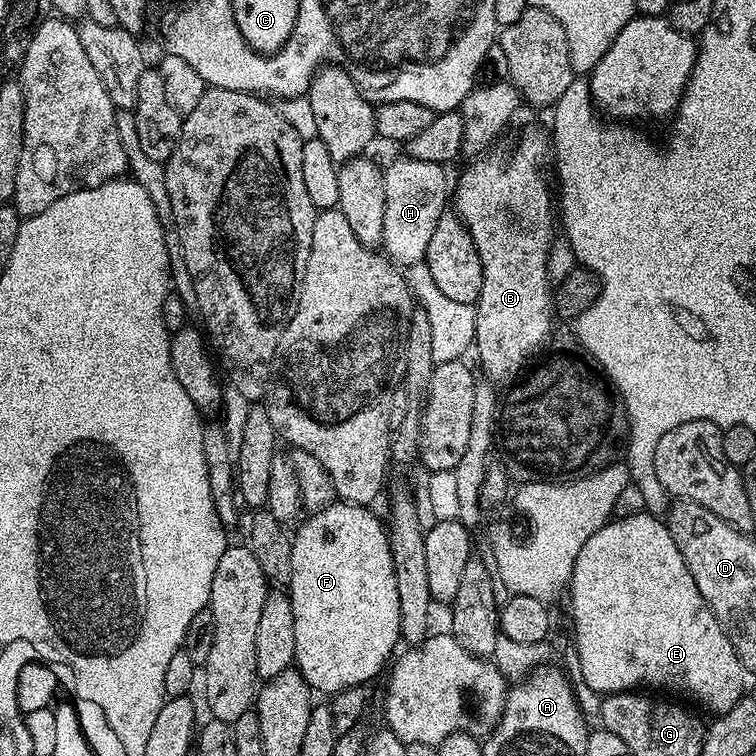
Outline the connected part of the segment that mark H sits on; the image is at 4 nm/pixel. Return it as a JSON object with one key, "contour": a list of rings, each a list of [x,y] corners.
{"contour":[[[407,154],[401,156],[401,160],[383,169],[386,210],[382,214],[382,248],[389,260],[407,266],[424,260],[434,226],[438,226],[438,218],[450,204],[450,176],[448,180],[443,164],[420,162]]]}

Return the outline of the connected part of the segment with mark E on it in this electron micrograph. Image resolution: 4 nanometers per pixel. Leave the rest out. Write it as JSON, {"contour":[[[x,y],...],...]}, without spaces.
{"contour":[[[643,511],[630,517],[610,519],[578,552],[570,594],[572,592],[572,632],[576,635],[580,676],[586,687],[599,694],[631,692],[643,689],[643,684],[653,684],[673,692],[668,693],[673,697],[693,700],[697,709],[705,708],[711,714],[730,710],[730,706],[745,695],[746,669],[718,618],[702,594],[698,594],[698,586],[694,586],[686,562],[674,538],[670,538],[667,523],[648,515]]]}

